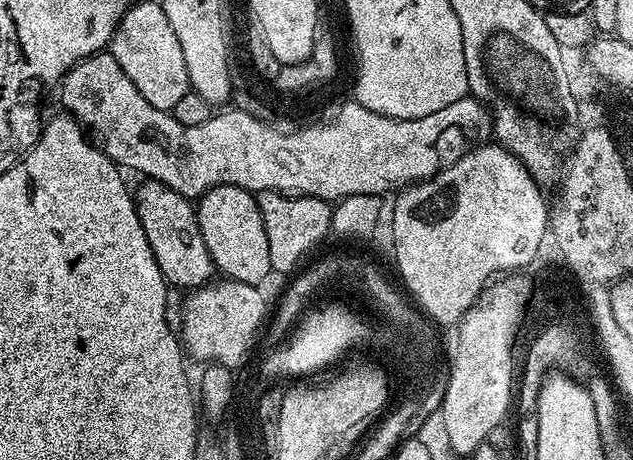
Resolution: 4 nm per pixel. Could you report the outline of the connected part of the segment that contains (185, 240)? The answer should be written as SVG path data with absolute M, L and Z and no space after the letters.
M144 179L137 192L139 221L147 235L149 246L155 255L157 266L168 285L186 290L198 290L208 283L211 275L216 275L215 263L211 261L205 238L199 229L199 218L192 201L177 194L169 186L156 180Z

